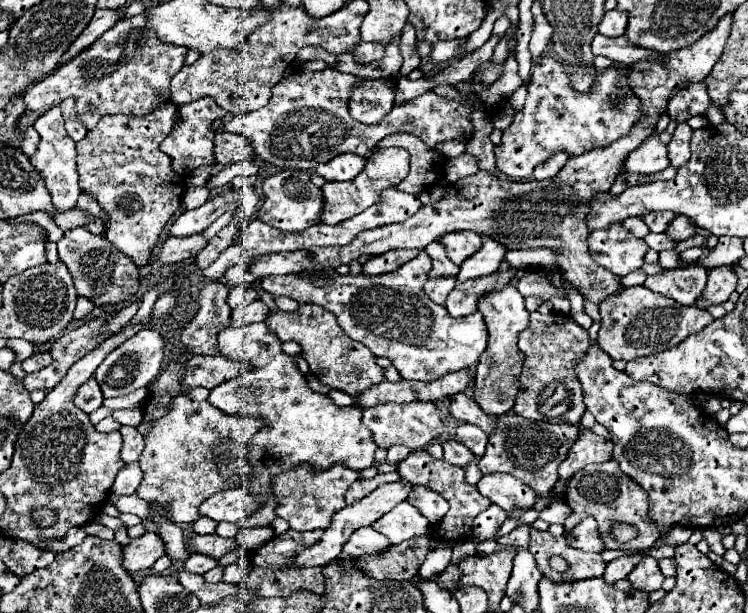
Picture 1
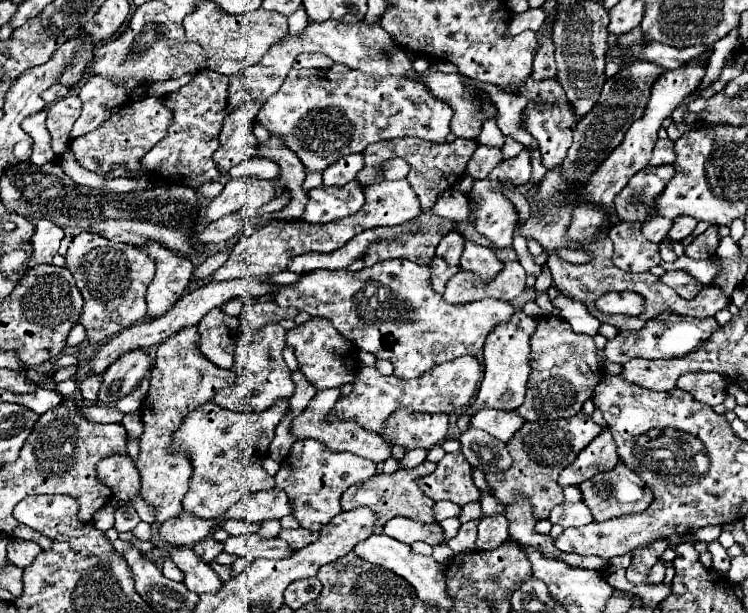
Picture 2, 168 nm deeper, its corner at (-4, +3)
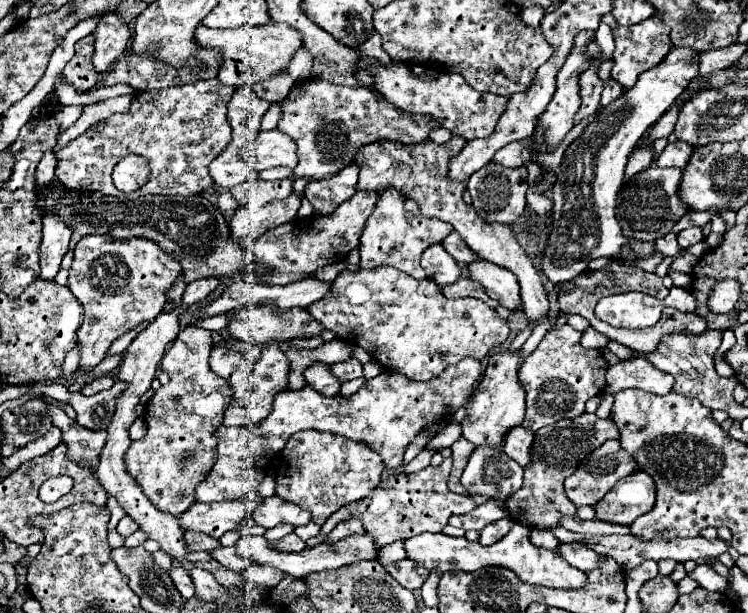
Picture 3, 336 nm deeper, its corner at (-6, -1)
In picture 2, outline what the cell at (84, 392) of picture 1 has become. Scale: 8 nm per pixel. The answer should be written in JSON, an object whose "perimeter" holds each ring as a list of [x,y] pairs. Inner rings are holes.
{"perimeter":[[[90,374],[88,378],[84,378],[84,380],[80,382],[80,394],[82,394],[82,398],[84,398],[88,404],[94,404],[94,402],[96,402],[100,384],[102,384],[102,374]]]}

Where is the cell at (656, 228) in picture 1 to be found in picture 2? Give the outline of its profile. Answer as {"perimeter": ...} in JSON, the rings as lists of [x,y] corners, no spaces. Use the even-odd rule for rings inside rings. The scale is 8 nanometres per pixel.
{"perimeter":[[[688,216],[674,218],[674,226],[672,226],[668,238],[670,238],[670,240],[678,240],[678,242],[682,242],[684,238],[688,238],[688,236],[694,232],[696,224],[698,224],[696,218],[688,218]]]}

